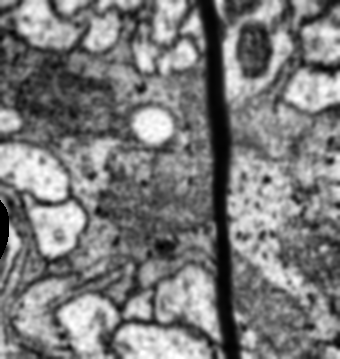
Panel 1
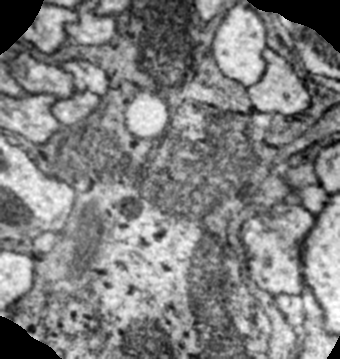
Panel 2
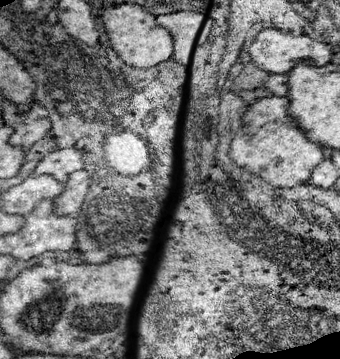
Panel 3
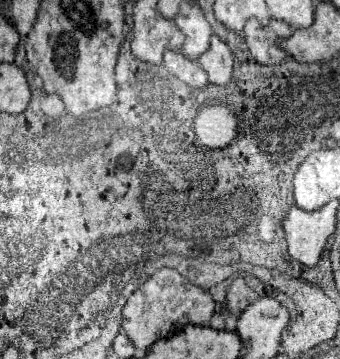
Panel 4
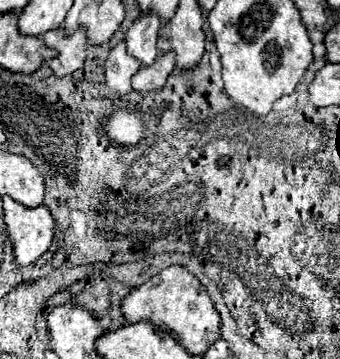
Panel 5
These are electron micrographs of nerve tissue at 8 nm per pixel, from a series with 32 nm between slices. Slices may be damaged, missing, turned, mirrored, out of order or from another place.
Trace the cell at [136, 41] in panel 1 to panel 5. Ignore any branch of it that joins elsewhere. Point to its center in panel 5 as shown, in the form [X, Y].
[119, 67]

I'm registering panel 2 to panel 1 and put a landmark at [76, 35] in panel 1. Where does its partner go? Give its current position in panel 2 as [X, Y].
[104, 9]

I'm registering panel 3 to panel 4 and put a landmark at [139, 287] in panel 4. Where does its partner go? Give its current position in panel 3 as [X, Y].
[260, 177]

